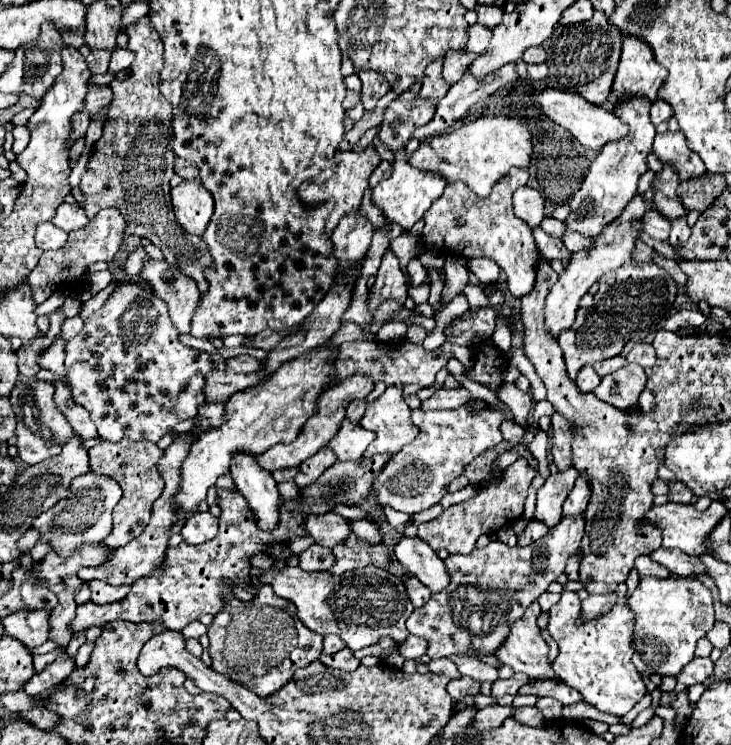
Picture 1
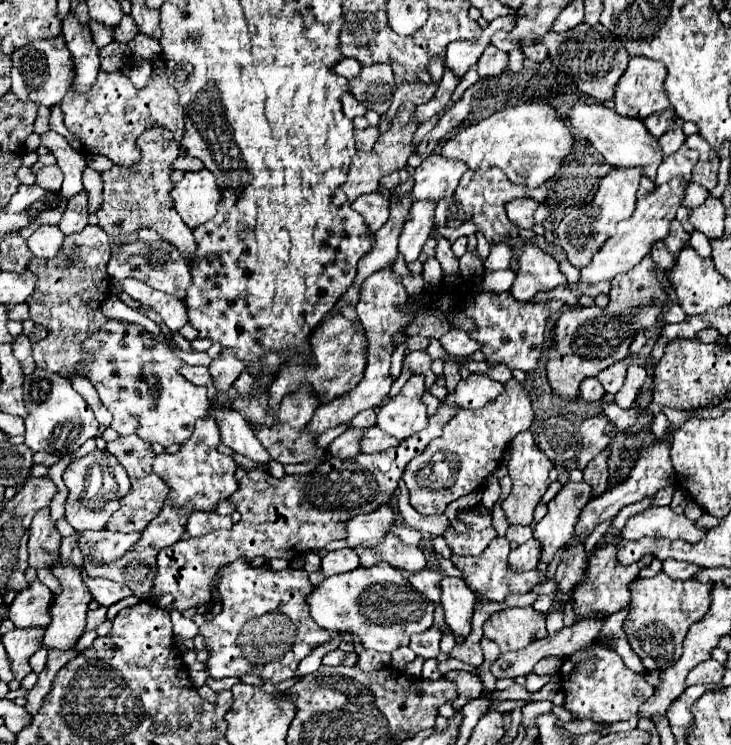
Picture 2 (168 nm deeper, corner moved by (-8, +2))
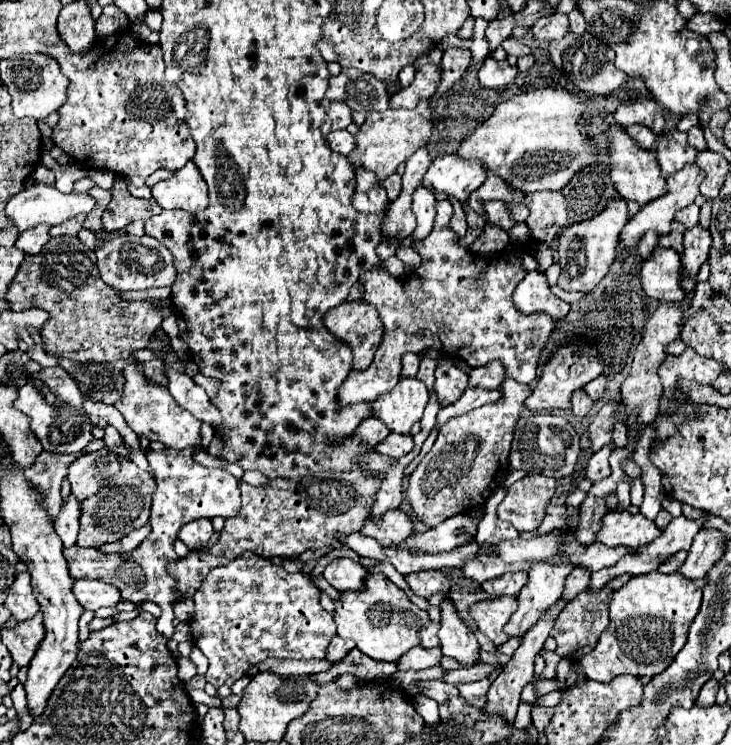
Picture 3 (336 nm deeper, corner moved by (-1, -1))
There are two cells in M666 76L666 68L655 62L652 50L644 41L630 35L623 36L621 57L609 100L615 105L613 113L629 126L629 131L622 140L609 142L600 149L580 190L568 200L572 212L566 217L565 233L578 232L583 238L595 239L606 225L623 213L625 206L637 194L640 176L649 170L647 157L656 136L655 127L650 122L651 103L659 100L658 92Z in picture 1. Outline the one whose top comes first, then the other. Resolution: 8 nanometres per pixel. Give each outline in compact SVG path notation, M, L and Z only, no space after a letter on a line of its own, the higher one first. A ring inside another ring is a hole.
M625 35L609 100L617 105L632 97L644 97L654 103L659 100L658 92L666 76L666 68L655 62L652 50L644 41Z
M632 97L614 107L613 113L629 126L628 134L622 140L609 142L600 149L580 190L568 200L572 212L565 220L567 234L578 232L583 238L595 239L606 225L623 213L625 206L637 194L640 176L649 170L647 157L653 149L656 136L655 127L650 122L651 102L644 97Z

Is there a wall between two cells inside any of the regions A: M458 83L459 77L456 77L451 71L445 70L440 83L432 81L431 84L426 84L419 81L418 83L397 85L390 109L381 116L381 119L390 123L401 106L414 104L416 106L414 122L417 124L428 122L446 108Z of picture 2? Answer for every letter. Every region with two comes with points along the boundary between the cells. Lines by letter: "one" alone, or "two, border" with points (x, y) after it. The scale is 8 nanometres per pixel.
A: two, border (438, 83), (433, 95), (416, 106)

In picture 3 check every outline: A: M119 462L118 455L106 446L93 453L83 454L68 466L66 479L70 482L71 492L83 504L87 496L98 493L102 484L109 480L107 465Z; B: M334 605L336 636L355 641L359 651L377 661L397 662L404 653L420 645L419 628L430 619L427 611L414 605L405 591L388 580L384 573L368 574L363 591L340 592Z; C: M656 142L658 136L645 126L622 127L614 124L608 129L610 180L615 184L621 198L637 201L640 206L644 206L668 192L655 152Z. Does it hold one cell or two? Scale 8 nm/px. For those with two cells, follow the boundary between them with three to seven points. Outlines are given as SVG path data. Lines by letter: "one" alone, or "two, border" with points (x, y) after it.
A: one
B: one
C: two, border (626, 127), (624, 129), (626, 134), (638, 148), (654, 149)

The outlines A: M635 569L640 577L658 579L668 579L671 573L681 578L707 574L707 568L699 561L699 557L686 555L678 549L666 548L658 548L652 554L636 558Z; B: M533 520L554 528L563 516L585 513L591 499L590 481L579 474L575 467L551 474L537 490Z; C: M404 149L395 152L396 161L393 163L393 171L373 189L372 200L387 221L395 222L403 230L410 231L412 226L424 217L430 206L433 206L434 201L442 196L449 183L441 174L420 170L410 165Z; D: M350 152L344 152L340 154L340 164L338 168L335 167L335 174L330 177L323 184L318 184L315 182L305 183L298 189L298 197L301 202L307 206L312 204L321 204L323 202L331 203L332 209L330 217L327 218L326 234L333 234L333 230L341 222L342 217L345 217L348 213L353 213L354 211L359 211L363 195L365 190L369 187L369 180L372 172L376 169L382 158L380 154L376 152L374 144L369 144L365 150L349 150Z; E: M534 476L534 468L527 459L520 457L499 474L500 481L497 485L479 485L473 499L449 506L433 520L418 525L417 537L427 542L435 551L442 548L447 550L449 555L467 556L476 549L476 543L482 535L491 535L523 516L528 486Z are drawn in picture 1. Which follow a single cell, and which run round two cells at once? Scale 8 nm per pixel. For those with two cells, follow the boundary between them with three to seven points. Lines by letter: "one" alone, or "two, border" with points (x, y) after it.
A: two, border (648, 555), (661, 563), (670, 573)
B: two, border (580, 474), (563, 501), (563, 515)
C: one
D: one
E: one

